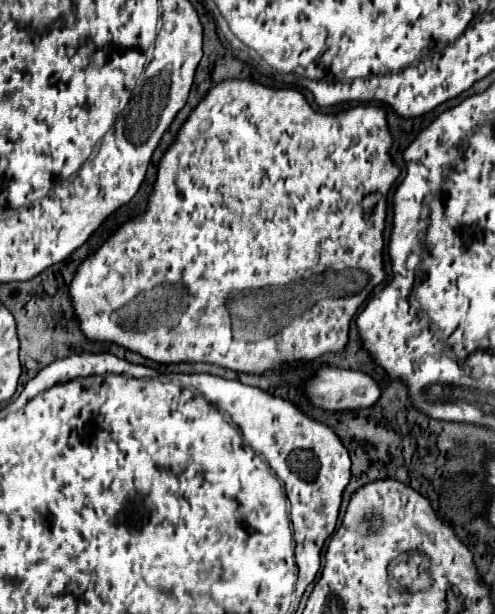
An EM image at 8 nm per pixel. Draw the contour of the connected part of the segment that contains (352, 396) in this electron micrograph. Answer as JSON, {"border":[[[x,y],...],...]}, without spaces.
{"border":[[[326,365],[306,383],[306,393],[314,405],[332,411],[372,407],[382,397],[380,385],[370,375]]]}

